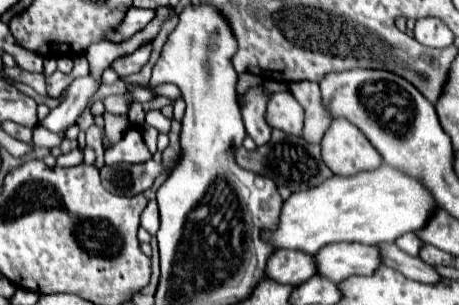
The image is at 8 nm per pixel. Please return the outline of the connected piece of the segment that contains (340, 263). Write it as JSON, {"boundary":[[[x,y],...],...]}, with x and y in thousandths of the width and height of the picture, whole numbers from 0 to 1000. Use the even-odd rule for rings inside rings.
{"boundary":[[[725,797],[699,816],[691,836],[695,902],[721,921],[747,921],[760,902],[813,902],[830,875],[826,810],[804,810],[786,797]],[[752,889],[752,895],[721,895]],[[756,889],[800,889],[800,895],[756,895]]]}

